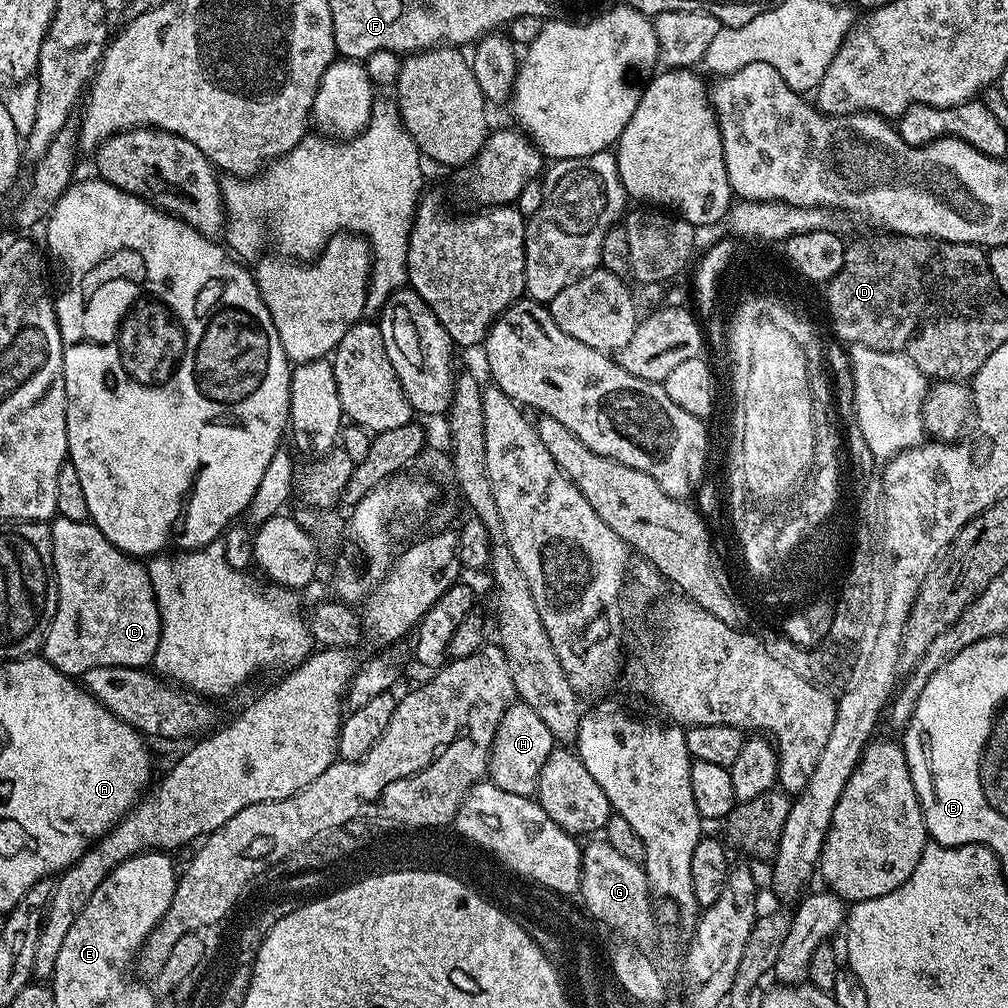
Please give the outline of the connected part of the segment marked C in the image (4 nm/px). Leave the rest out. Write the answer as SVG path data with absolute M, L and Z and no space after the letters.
M57 515L50 524L52 530L52 574L56 577L56 613L48 633L44 636L42 655L55 666L58 671L64 672L73 678L83 677L86 670L94 670L94 666L126 666L127 668L147 669L152 663L154 654L158 650L158 638L160 637L160 611L156 605L156 595L152 589L152 583L148 577L148 569L137 557L127 556L118 546L114 546L98 530L96 525L83 520L82 522L70 522L70 518L62 518Z

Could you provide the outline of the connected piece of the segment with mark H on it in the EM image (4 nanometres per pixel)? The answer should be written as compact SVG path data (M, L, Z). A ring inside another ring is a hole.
M513 702L502 714L502 722L498 722L498 730L494 734L488 759L487 779L494 786L498 786L498 790L506 790L509 794L529 798L535 797L538 774L553 747L552 734L541 718L538 718L530 706Z

